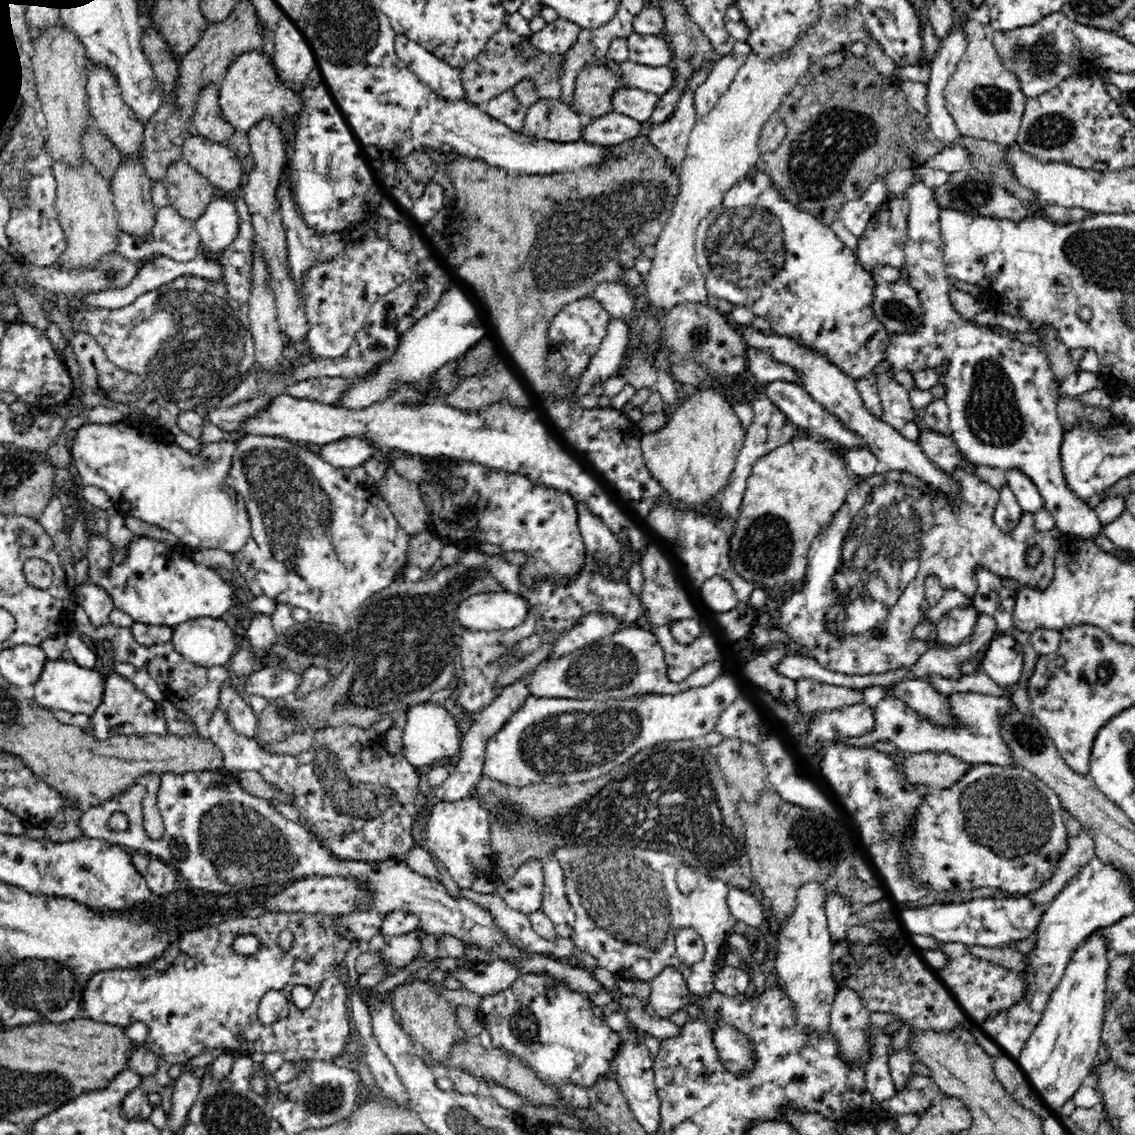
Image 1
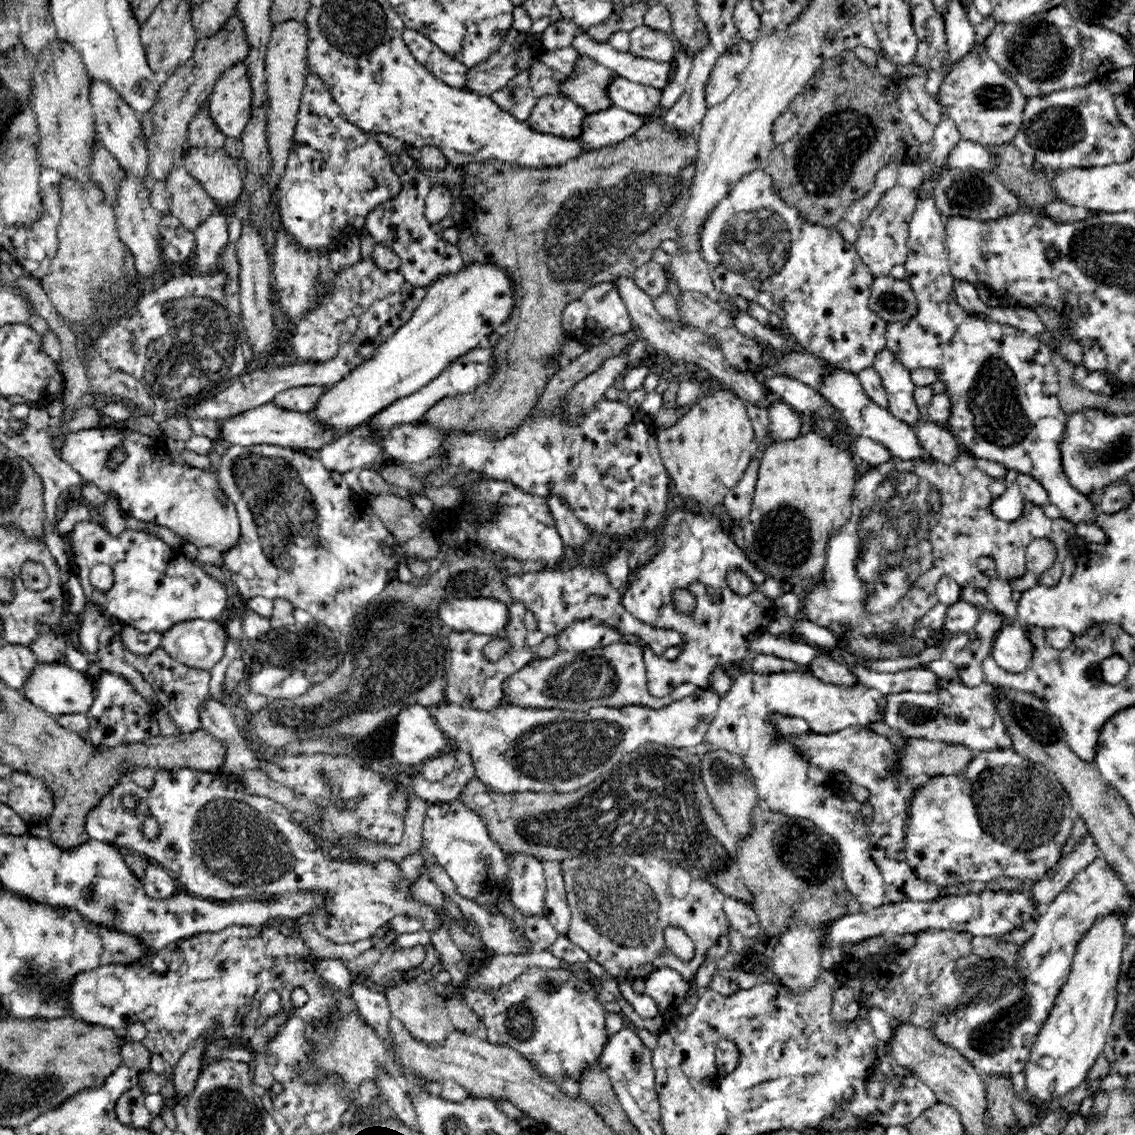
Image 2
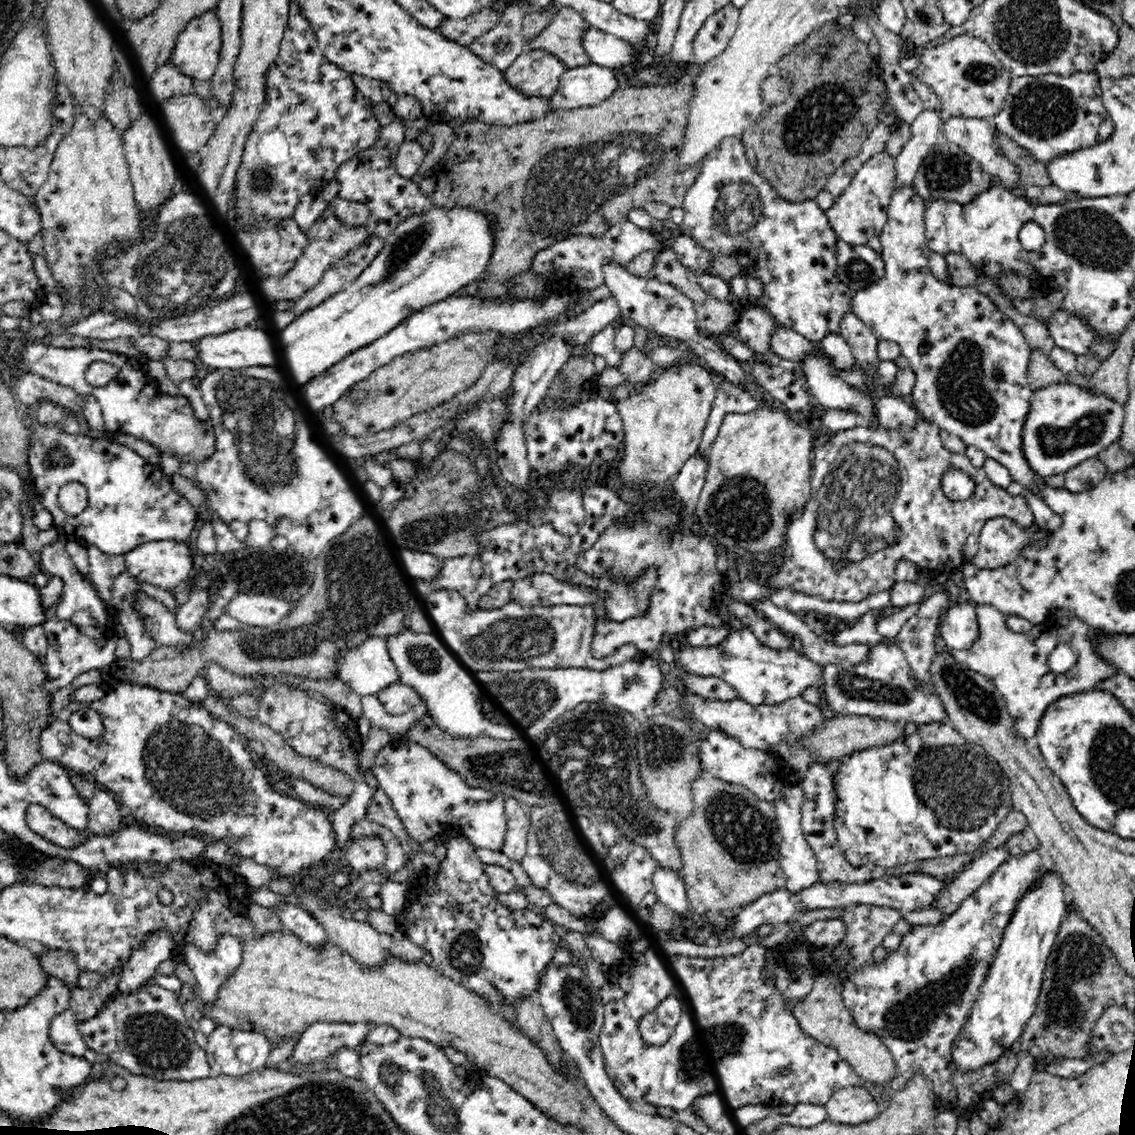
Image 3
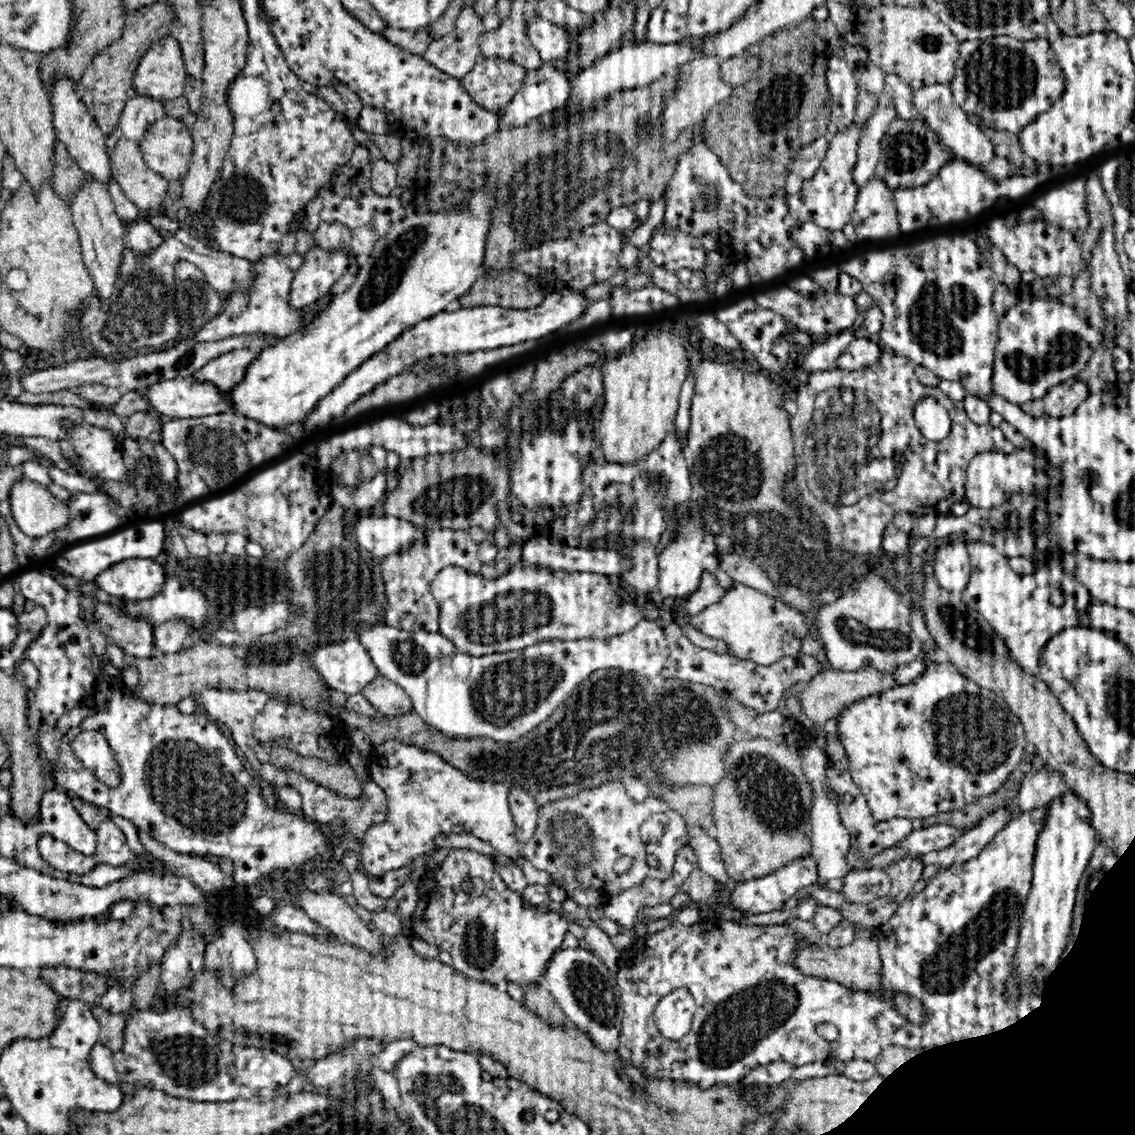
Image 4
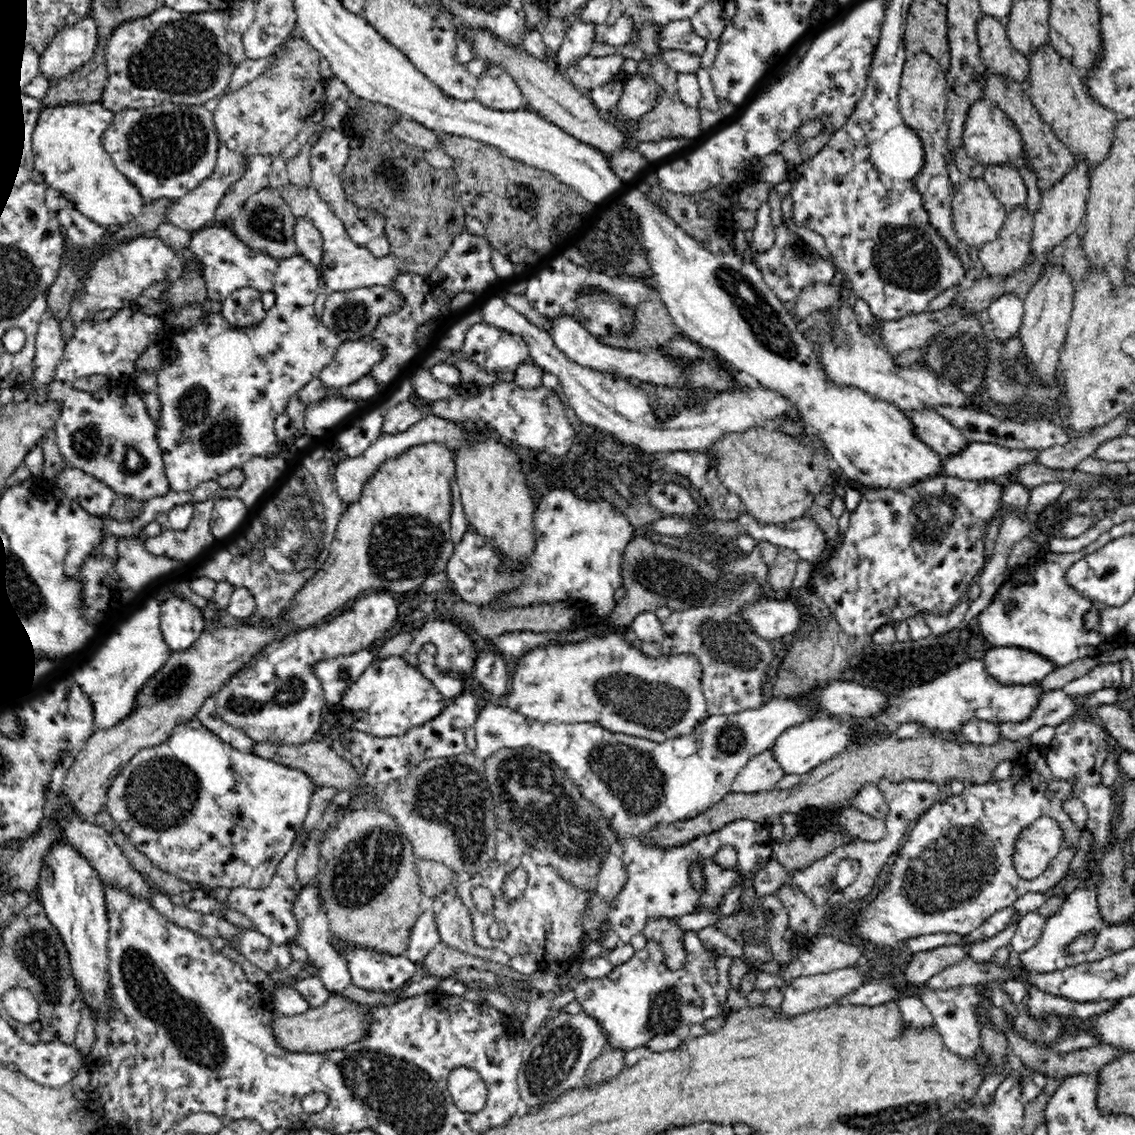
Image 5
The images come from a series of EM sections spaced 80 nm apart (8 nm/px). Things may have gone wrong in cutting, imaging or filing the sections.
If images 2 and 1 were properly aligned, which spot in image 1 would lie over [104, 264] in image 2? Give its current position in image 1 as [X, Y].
[108, 261]

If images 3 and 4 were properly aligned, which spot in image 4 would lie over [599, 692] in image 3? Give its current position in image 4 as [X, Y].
[610, 660]

